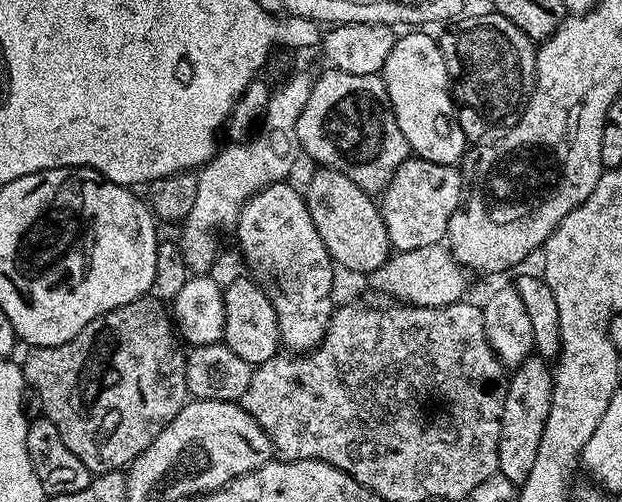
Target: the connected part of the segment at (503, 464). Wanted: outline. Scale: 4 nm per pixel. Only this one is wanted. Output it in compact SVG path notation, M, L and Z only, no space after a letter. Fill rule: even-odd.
M535 353L514 368L510 376L505 393L505 409L501 413L501 437L497 445L497 461L498 474L504 475L516 485L522 485L526 481L529 472L533 470L533 461L537 461L537 449L545 433L545 421L549 421L554 384L552 364Z

